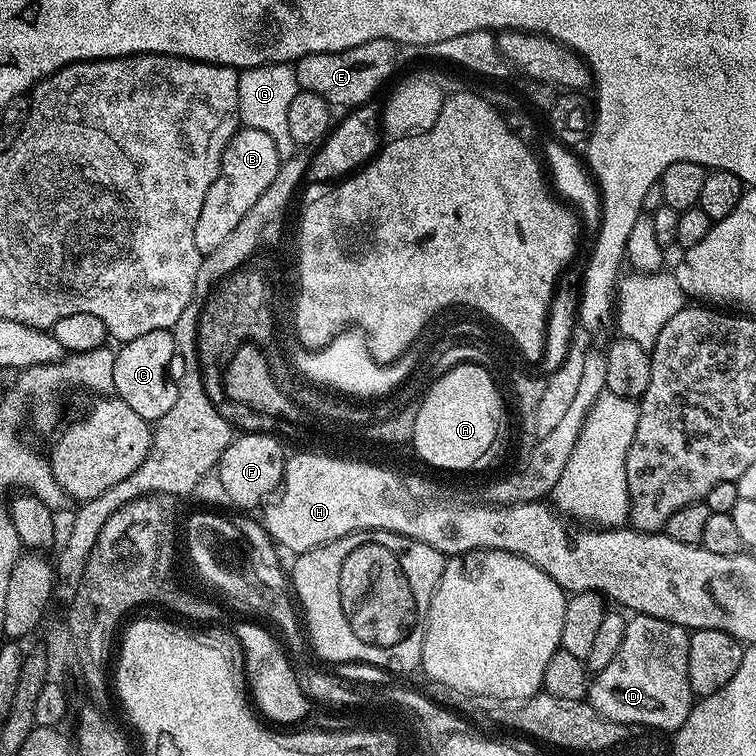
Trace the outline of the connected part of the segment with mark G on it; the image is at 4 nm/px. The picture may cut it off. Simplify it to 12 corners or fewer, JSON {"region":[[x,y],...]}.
{"region":[[292,64],[240,72],[243,127],[274,138],[281,161],[297,155],[290,101]]}

